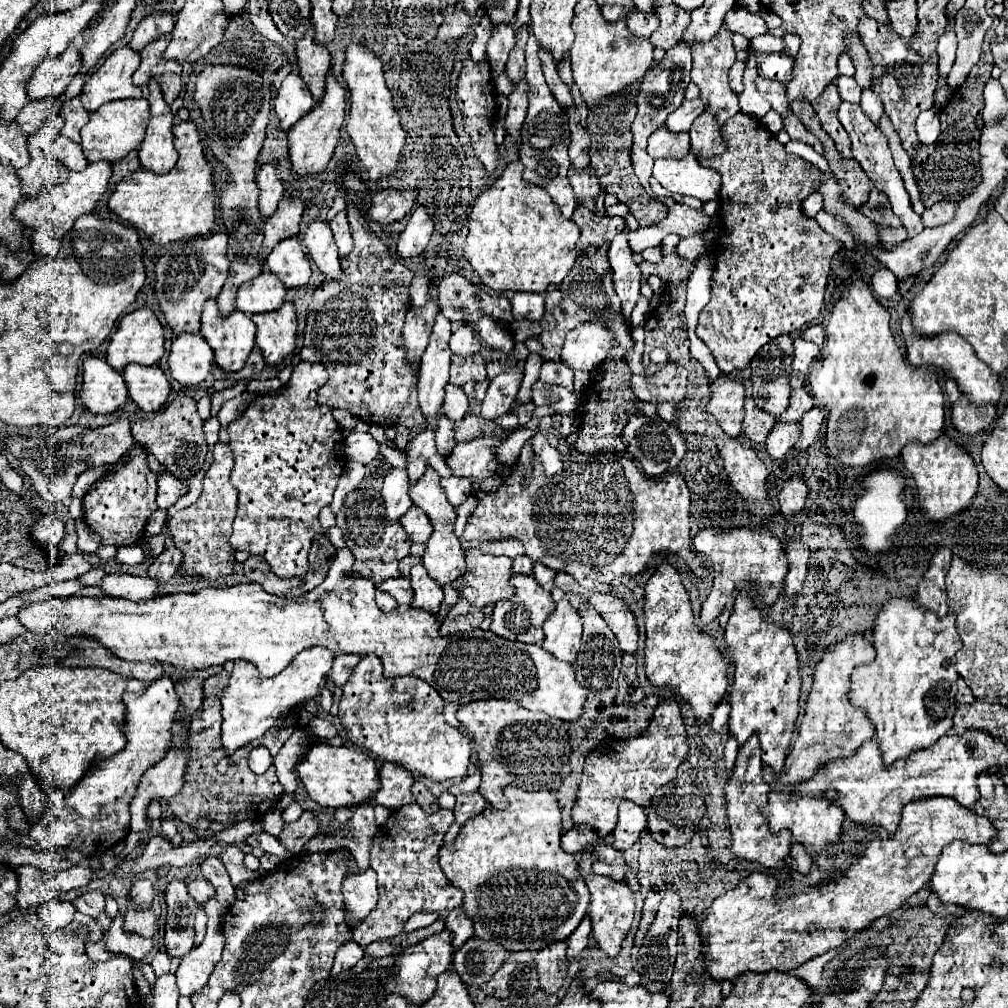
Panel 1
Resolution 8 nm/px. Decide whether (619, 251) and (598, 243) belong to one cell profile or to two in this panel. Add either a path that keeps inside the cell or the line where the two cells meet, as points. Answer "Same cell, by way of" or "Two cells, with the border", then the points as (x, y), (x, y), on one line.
Two cells, with the border (626, 224), (624, 229), (617, 233), (611, 241), (608, 250), (608, 260), (614, 273), (614, 288), (621, 300), (625, 320), (629, 323)

